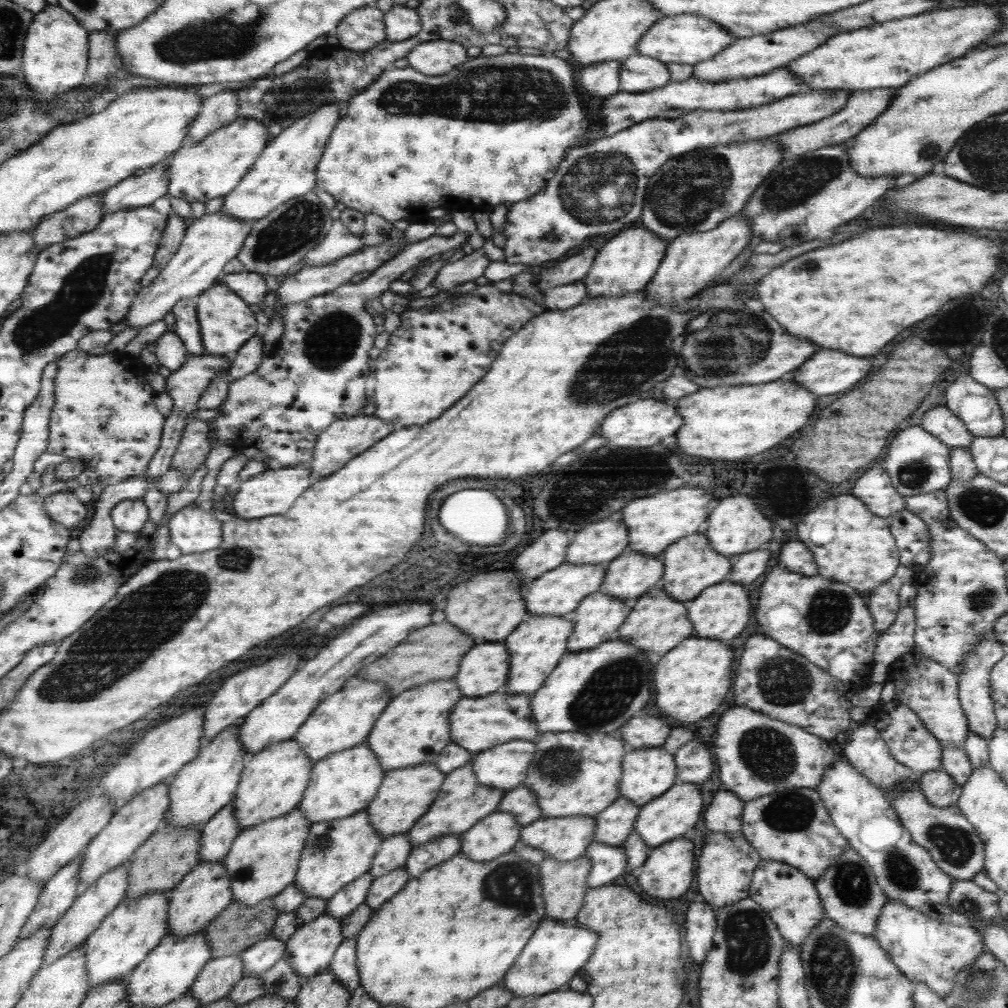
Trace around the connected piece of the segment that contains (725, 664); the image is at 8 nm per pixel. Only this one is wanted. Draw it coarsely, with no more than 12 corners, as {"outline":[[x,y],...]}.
{"outline":[[684,638],[652,662],[655,706],[709,716],[731,682],[731,648]]}

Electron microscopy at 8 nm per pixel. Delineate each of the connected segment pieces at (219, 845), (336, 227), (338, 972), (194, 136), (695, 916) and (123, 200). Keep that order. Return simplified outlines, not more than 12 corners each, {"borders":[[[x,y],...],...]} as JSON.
{"borders":[[[229,801],[201,826],[199,863],[221,863],[240,831]],[[334,220],[305,254],[303,267],[320,267],[360,251],[361,238]],[[354,939],[337,945],[327,966],[347,994],[360,985]],[[233,91],[202,99],[187,136],[200,141],[238,117]],[[704,901],[687,908],[685,940],[701,963],[712,945],[715,911]],[[166,160],[105,189],[102,211],[167,194]]]}

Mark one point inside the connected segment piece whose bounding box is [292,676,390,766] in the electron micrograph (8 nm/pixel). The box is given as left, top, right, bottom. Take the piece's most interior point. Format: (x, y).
(344, 719)

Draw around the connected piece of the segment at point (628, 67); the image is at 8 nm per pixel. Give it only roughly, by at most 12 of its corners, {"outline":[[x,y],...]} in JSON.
{"outline":[[636,52],[620,62],[621,91],[648,91],[669,80],[665,65]]}

